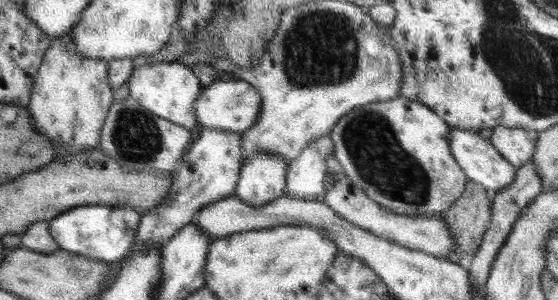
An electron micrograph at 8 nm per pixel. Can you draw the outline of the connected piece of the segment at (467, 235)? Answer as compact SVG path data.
M469 180L466 183L466 188L462 193L460 198L456 199L446 213L442 216L446 225L450 227L452 235L454 235L454 241L456 241L456 248L454 252L442 256L450 261L454 261L455 264L459 264L461 258L465 257L467 254L474 254L480 243L482 243L484 238L484 233L490 227L490 221L492 218L492 193L484 188L482 185Z

